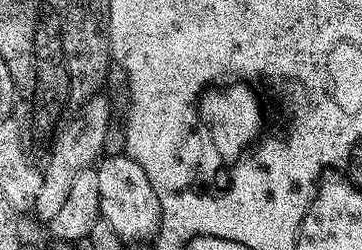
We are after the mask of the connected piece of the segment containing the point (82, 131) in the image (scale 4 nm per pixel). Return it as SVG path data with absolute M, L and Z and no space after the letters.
M103 93L95 94L83 104L85 106L72 119L69 117L63 123L64 131L62 126L59 131L60 139L52 146L48 167L45 165L42 170L44 179L36 197L34 214L37 214L44 224L50 224L54 220L54 215L62 209L62 204L68 198L70 187L74 184L74 179L78 177L78 172L89 169L104 154L104 141L108 122L112 118L112 106Z

